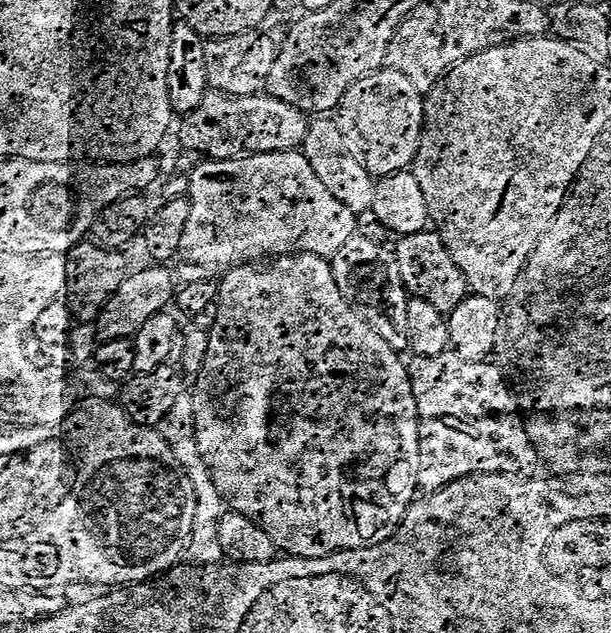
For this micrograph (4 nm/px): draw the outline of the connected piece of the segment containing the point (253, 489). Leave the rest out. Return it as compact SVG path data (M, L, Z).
M293 254L291 257L276 257L255 265L244 265L229 275L232 276L220 283L220 296L215 306L216 320L210 332L210 349L194 388L198 441L202 445L202 457L206 457L210 477L214 477L214 485L218 485L229 508L254 517L254 521L258 521L258 525L274 537L277 548L289 556L330 555L334 551L380 542L404 520L418 488L422 450L420 410L408 372L408 359L349 303L327 258Z

